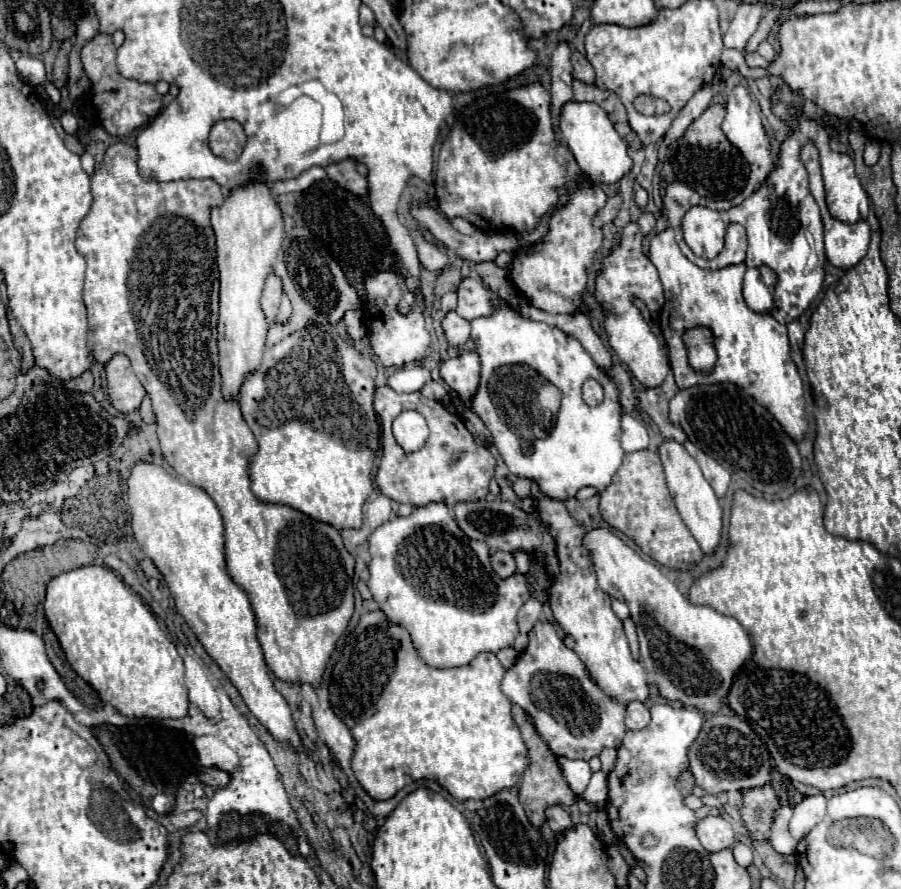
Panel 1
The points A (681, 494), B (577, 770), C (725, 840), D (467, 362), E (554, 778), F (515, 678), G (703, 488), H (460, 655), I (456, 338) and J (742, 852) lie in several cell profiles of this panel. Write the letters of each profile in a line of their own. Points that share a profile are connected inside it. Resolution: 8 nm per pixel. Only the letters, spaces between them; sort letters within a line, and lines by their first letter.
A G
B
C
D
E
F
H
I
J

